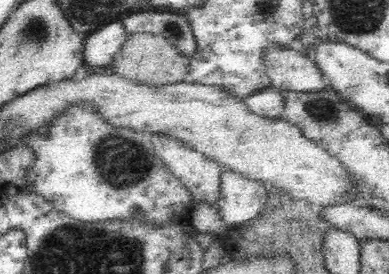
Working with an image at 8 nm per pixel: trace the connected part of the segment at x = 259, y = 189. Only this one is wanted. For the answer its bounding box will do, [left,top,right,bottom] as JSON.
[215,168,268,226]

